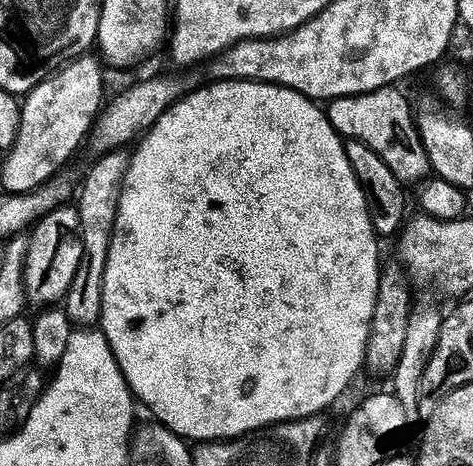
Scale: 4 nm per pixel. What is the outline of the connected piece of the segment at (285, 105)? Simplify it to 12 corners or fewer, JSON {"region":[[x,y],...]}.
{"region":[[319,103],[137,143],[100,329],[190,444],[366,364],[370,202]]}

